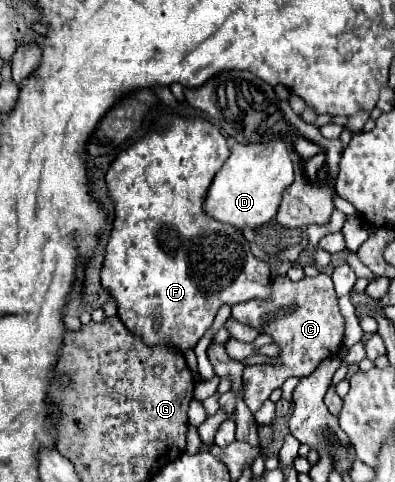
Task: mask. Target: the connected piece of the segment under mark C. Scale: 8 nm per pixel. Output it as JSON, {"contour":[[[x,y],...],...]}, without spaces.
{"contour":[[[318,274],[316,278],[302,278],[300,282],[292,282],[288,276],[276,276],[272,282],[270,300],[240,302],[232,306],[230,316],[272,336],[282,348],[282,364],[262,364],[244,368],[244,402],[252,412],[256,412],[270,398],[270,394],[284,384],[286,378],[304,378],[312,374],[324,358],[338,354],[344,338],[344,318],[338,308],[338,298],[332,280],[326,274]]]}

